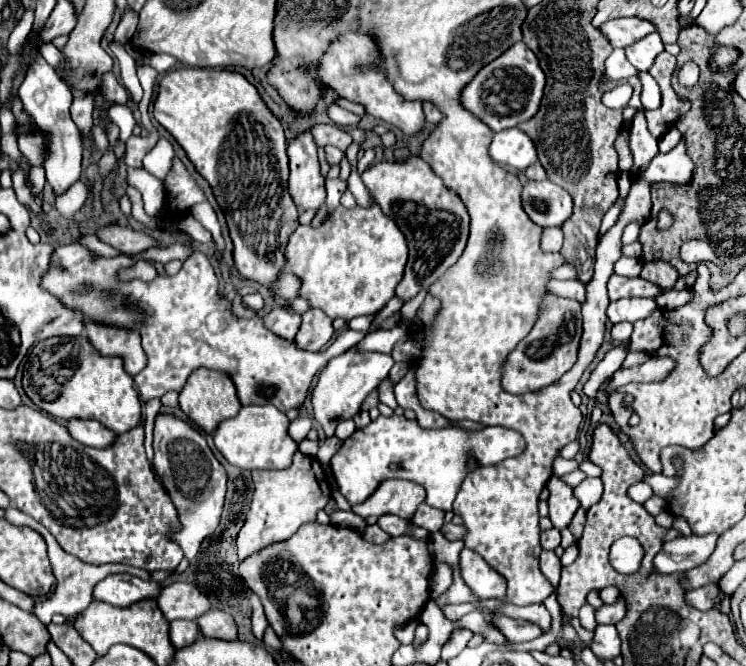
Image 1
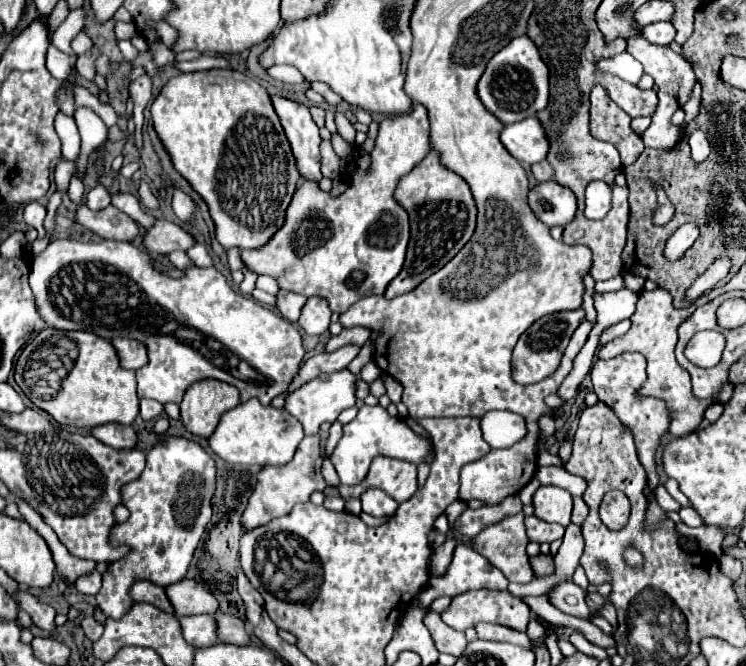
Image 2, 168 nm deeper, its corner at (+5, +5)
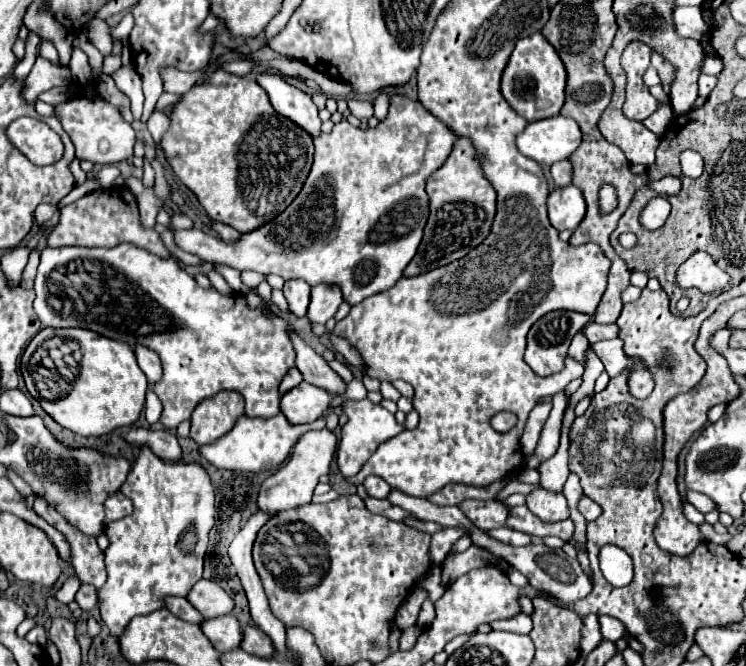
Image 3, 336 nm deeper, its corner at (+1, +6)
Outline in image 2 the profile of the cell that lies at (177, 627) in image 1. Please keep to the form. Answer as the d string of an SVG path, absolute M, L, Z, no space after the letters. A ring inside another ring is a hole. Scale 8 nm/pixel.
M183 616L179 618L185 640L195 648L207 648L219 642L213 616Z

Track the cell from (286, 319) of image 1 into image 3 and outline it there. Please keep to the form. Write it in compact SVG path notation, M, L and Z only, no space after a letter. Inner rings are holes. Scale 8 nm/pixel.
M291 279L291 281L285 281L285 287L283 287L283 293L285 293L285 299L289 303L289 311L297 317L305 317L307 315L307 305L309 305L309 291L311 287L301 281L301 279Z

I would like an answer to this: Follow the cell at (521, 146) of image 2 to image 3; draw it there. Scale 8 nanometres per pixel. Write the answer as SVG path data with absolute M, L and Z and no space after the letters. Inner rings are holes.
M549 117L529 123L517 135L517 149L539 165L553 165L567 159L581 143L579 125L567 117Z

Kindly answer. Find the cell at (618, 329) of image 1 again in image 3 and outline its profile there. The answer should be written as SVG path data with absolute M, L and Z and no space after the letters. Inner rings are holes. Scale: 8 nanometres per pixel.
M589 323L585 327L585 335L587 335L589 343L597 343L603 339L615 339L615 337L619 337L619 327L617 327L617 323L609 323L609 325Z

